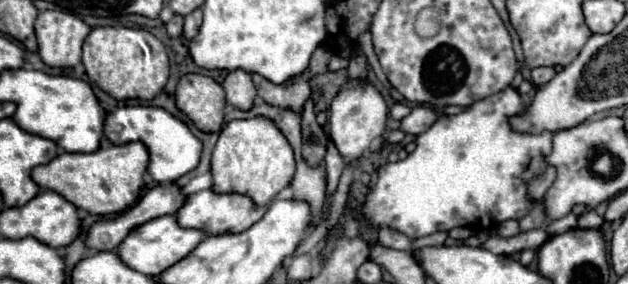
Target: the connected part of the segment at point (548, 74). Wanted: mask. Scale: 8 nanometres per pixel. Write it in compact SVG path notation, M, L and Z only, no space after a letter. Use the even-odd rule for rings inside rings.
M534 68L534 70L530 72L532 84L534 84L534 86L544 86L544 84L548 84L548 82L554 78L554 74L556 74L554 68Z

